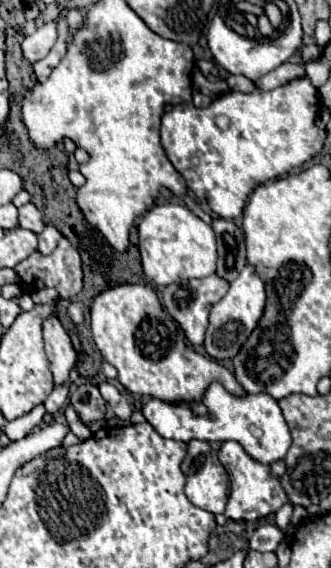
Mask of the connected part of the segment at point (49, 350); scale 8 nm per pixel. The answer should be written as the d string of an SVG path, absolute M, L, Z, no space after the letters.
M50 317L48 321L44 321L44 343L46 357L50 361L50 371L54 375L54 385L64 385L78 355L58 317Z

